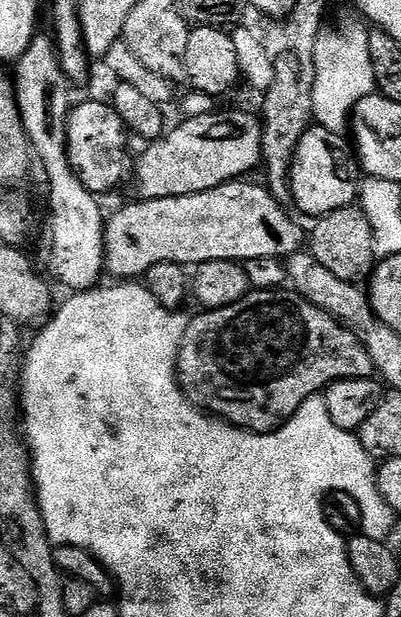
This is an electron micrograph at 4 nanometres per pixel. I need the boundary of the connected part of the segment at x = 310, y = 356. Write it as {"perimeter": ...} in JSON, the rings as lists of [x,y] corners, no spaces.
{"perimeter":[[[253,288],[238,300],[238,304],[200,312],[184,329],[176,357],[176,380],[194,405],[254,434],[271,434],[279,430],[292,419],[298,408],[302,408],[302,404],[306,404],[306,400],[317,397],[332,382],[343,378],[371,378],[373,374],[371,356],[354,331],[288,288]]]}

